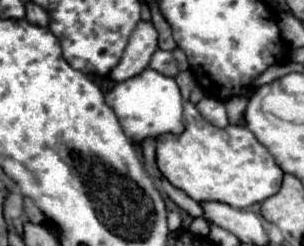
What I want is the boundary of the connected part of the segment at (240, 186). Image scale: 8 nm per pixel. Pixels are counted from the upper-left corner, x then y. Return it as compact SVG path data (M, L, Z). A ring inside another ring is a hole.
M189 71L179 73L175 79L185 99L185 131L181 135L161 135L157 139L157 167L161 169L161 173L195 201L211 199L227 203L235 209L245 209L275 195L281 189L285 175L275 157L255 139L255 135L247 127L227 125L219 129L205 121L199 115L197 107L189 103L189 93L195 87L195 79Z

